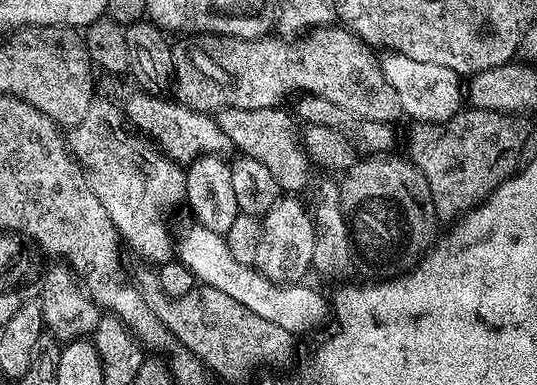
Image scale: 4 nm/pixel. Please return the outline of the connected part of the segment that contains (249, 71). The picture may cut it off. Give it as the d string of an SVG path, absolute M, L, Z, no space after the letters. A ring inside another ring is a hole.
M327 25L317 26L316 28L313 28L308 35L310 36L310 41L288 42L276 36L277 35L267 35L264 37L256 37L252 40L246 40L242 37L226 36L221 33L196 33L187 34L181 36L180 38L177 38L171 44L171 63L175 83L174 91L182 91L182 87L194 87L194 89L198 89L198 75L194 73L194 67L196 67L196 71L198 71L198 61L196 61L196 59L198 59L198 55L202 55L202 57L208 57L208 59L213 60L213 62L217 63L217 65L220 65L222 68L224 68L224 70L228 71L228 73L232 75L232 77L238 79L238 85L240 85L242 89L246 89L246 91L248 91L248 95L242 95L242 97L240 97L240 103L242 103L243 110L260 110L275 108L276 106L283 104L283 100L286 97L296 93L295 95L316 96L327 99L330 101L330 103L334 103L335 106L342 107L343 110L346 110L351 116L354 116L359 120L378 121L384 124L389 124L396 122L395 120L399 116L403 116L404 108L402 107L402 102L400 102L399 100L398 91L396 91L395 88L387 82L386 75L381 69L379 56L375 53L375 50L371 46L361 41L361 39L357 37L355 33L349 32L348 29L340 25Z

